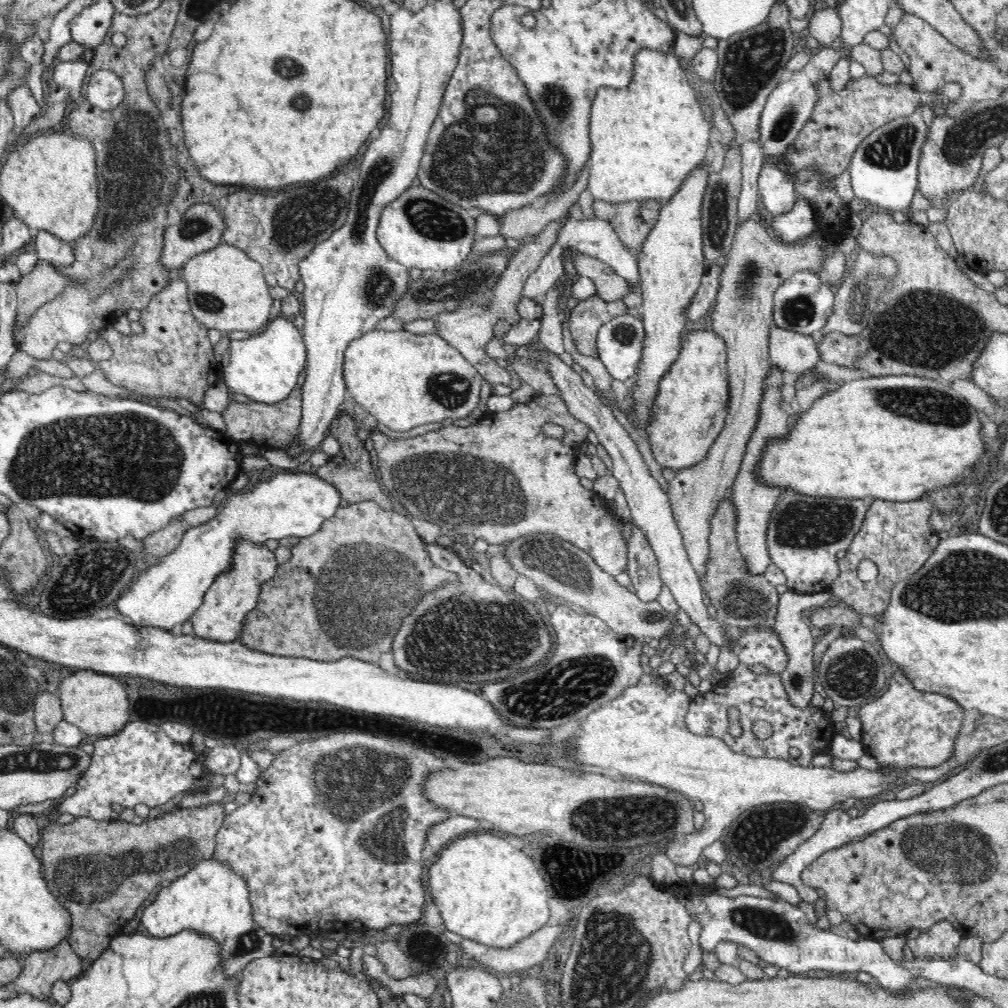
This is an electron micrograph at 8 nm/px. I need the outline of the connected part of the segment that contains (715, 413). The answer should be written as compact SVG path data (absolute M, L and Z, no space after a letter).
M690 332L682 338L682 350L668 374L660 382L652 414L646 426L646 438L654 448L654 456L662 468L680 472L702 462L716 438L726 426L726 412L732 402L728 374L728 346L716 332Z

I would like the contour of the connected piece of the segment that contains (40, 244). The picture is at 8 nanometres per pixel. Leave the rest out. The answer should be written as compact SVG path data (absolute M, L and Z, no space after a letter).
M40 230L36 234L36 252L38 252L40 260L46 260L58 268L68 268L70 264L76 262L74 246L44 230Z

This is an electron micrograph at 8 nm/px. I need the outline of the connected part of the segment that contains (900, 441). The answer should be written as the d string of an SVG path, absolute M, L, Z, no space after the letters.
M870 376L870 378L862 378L862 380L854 380L850 384L846 384L844 388L840 388L838 392L832 392L828 396L822 396L820 400L816 400L812 404L810 410L806 410L804 414L798 414L794 418L794 422L790 424L790 430L784 438L776 438L776 440L770 440L762 452L762 458L758 462L758 468L756 468L756 480L762 482L764 486L770 486L770 488L776 488L780 490L780 494L784 490L790 490L790 492L796 492L800 496L806 496L806 498L844 498L844 500L888 500L888 502L912 502L912 500L918 500L918 498L924 498L928 492L936 492L940 488L950 488L958 482L964 482L962 478L962 472L966 468L970 468L974 462L980 460L980 456L984 454L984 444L980 440L980 422L976 418L976 410L962 402L958 398L958 394L950 388L950 386L942 386L944 390L940 392L938 390L938 384L940 380L930 380L930 378L920 378L920 376Z

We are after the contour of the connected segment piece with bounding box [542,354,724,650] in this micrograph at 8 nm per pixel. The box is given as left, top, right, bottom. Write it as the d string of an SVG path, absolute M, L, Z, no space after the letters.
M544 354L542 356L548 364L550 360L550 366L552 370L556 372L556 382L564 394L564 404L566 404L566 410L570 410L570 414L584 422L586 426L592 428L592 436L596 436L600 440L600 444L608 450L608 454L612 456L614 460L614 478L620 480L622 484L622 490L628 498L628 504L630 504L630 510L632 510L632 524L638 526L646 538L648 538L648 544L650 548L654 550L654 554L658 556L658 562L660 562L660 576L662 576L662 582L666 584L666 588L674 594L678 606L688 614L688 618L698 626L698 630L708 638L710 644L716 646L716 650L720 648L720 644L724 642L724 634L722 634L722 628L720 624L716 622L716 616L710 614L708 610L708 604L704 600L704 592L702 592L702 584L698 582L698 572L696 568L692 566L690 562L690 556L684 548L684 540L682 540L682 532L678 528L678 520L674 516L674 510L672 510L672 502L670 502L670 492L666 492L648 472L640 452L638 452L638 446L632 442L632 436L630 436L630 430L624 422L624 418L620 414L616 414L616 410L610 410L602 404L602 400L596 396L596 392L592 392L590 388L586 388L582 384L582 378L578 374L574 374L570 370L570 366L564 366L560 364L558 360L554 360L552 356Z

